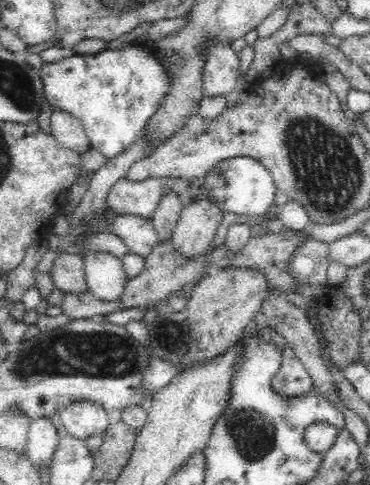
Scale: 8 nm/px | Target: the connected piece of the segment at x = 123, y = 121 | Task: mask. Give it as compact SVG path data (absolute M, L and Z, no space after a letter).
M131 45L127 49L116 51L105 49L93 55L75 54L57 62L45 63L39 70L44 81L46 99L53 109L73 114L82 121L91 149L99 151L108 159L127 152L135 140L140 137L146 121L164 96L169 85L169 76L147 48L138 49Z

